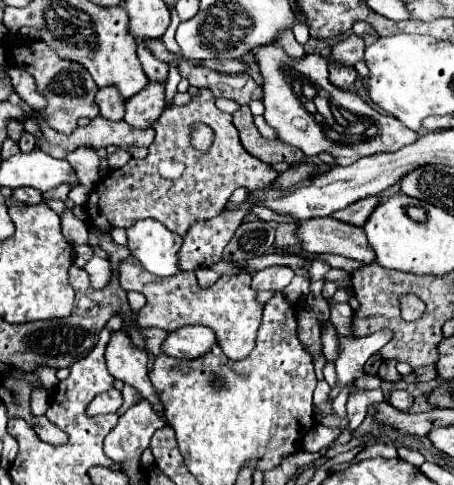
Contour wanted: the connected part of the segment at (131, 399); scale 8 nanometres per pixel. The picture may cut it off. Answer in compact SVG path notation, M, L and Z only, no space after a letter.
M125 385L121 393L123 393L123 405L121 405L121 409L117 409L117 415L123 415L127 409L131 409L131 405L137 405L139 401L143 401L141 395L135 389L131 389L129 385Z

